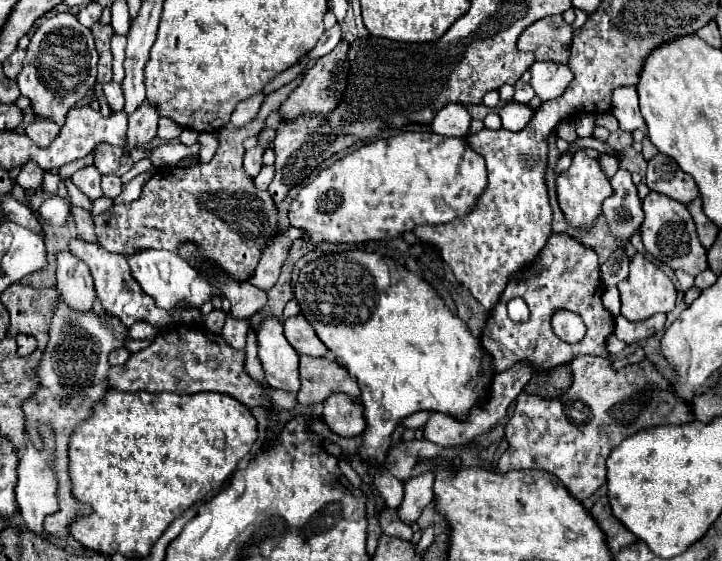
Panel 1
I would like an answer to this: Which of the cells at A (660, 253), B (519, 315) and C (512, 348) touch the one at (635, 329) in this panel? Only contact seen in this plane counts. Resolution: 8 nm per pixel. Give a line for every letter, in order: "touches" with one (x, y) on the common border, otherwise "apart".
A: apart
B: apart
C: touches (614, 323)

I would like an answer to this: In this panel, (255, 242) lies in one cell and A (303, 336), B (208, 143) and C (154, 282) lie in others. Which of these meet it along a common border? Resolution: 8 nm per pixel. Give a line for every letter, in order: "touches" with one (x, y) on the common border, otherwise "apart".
A: apart
B: touches (212, 156)
C: touches (152, 249)

